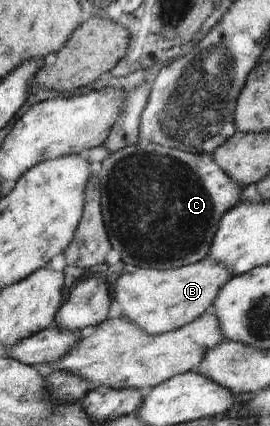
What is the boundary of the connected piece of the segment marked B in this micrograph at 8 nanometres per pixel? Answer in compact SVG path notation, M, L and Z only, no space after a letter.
M207 259L177 269L141 269L122 274L110 289L110 302L117 303L121 316L133 322L141 332L151 336L165 334L190 324L211 311L213 300L225 282L232 278L229 268L215 260Z

